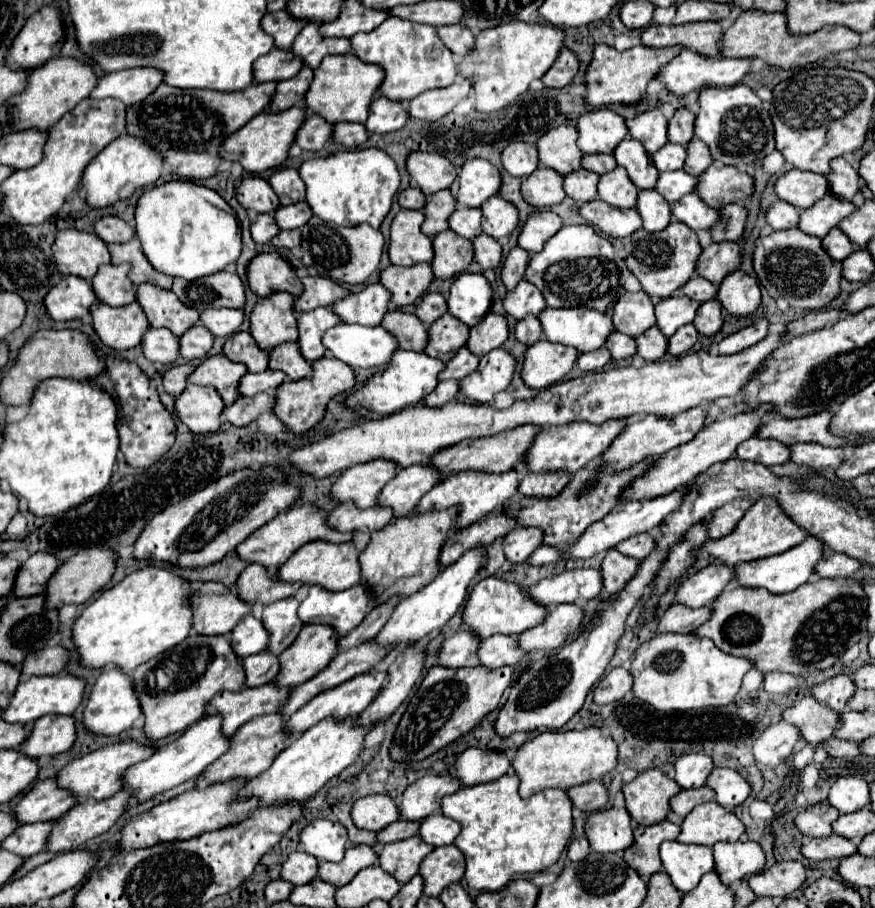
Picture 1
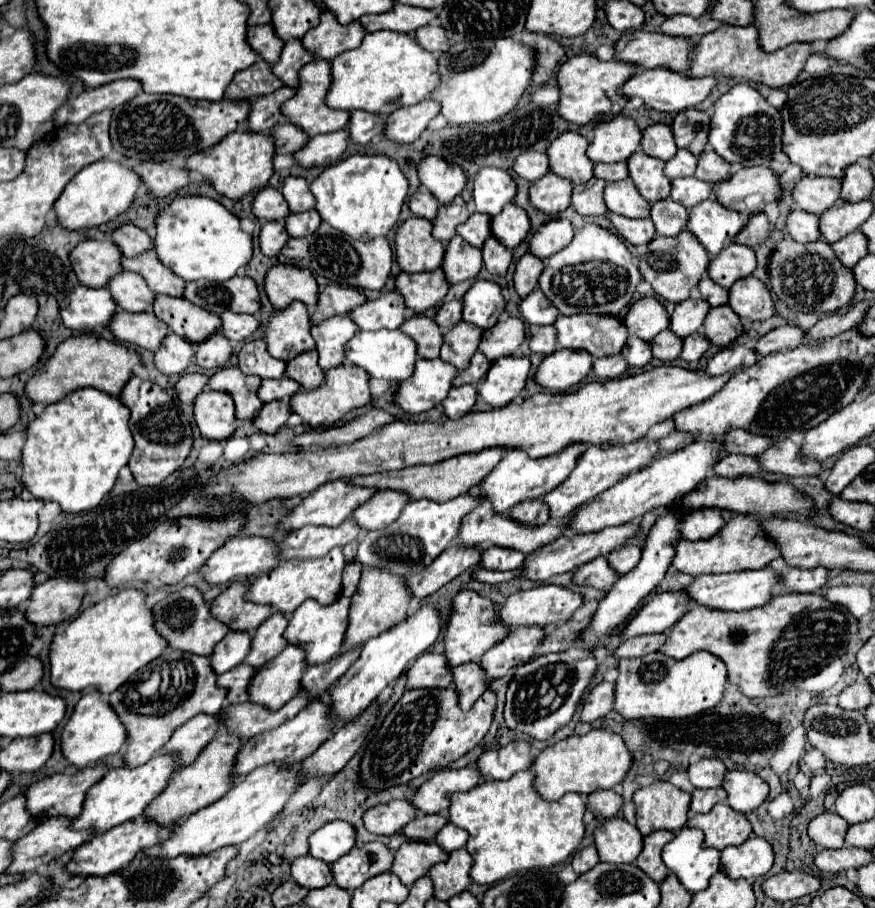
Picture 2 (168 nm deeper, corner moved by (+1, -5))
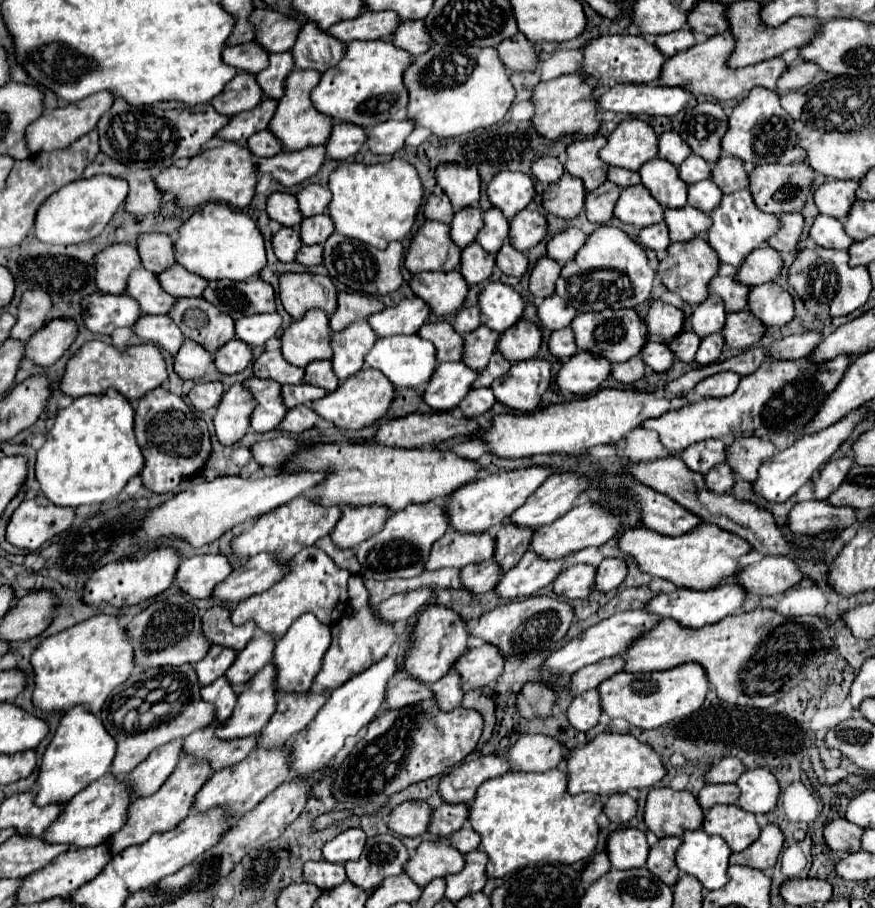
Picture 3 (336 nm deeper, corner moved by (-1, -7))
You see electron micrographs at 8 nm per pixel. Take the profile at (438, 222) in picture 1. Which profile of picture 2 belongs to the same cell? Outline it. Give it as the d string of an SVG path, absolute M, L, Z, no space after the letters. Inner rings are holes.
M456 197L452 203L440 205L438 217L434 219L434 231L432 231L432 235L438 241L448 243L456 235L456 227L460 223L464 223L468 217L470 217L470 211L466 207L466 201L462 197Z

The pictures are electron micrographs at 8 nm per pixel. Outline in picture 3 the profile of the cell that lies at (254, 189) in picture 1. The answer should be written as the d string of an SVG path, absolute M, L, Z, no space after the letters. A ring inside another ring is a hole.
M272 193L266 201L266 213L270 219L288 225L288 227L296 227L302 221L302 213L298 209L298 201L294 195L290 193Z

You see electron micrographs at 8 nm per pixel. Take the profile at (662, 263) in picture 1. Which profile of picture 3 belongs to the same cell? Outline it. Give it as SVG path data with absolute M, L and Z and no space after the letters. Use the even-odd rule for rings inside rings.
M696 237L686 243L670 243L670 247L666 251L668 251L668 257L664 257L660 261L656 275L660 277L662 285L668 291L678 293L690 305L698 305L702 299L706 299L706 295L708 295L706 285L718 271L718 255L714 255L714 251L710 251L710 245L702 237Z

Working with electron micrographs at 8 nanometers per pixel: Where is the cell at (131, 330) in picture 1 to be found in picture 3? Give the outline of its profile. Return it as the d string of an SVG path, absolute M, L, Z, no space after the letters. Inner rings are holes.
M142 315L142 319L134 323L132 331L142 341L154 343L170 355L176 355L184 341L184 335L180 333L178 325L168 315Z

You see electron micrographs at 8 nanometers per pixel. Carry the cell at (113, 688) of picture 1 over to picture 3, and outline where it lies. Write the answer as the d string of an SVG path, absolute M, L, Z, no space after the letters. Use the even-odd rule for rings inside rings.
M72 707L64 713L60 727L48 745L42 765L40 765L40 777L38 777L38 789L36 789L36 805L44 807L48 803L66 803L76 793L86 789L92 781L100 779L108 773L110 763L116 755L116 741L102 725L100 717L90 713L84 707Z

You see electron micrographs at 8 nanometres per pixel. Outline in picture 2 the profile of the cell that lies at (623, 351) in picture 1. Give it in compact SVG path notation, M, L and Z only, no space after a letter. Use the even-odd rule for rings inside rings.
M632 335L628 337L628 341L622 349L622 355L626 357L630 367L646 367L654 357L652 349L650 349L650 343L640 341L638 337L632 337Z

